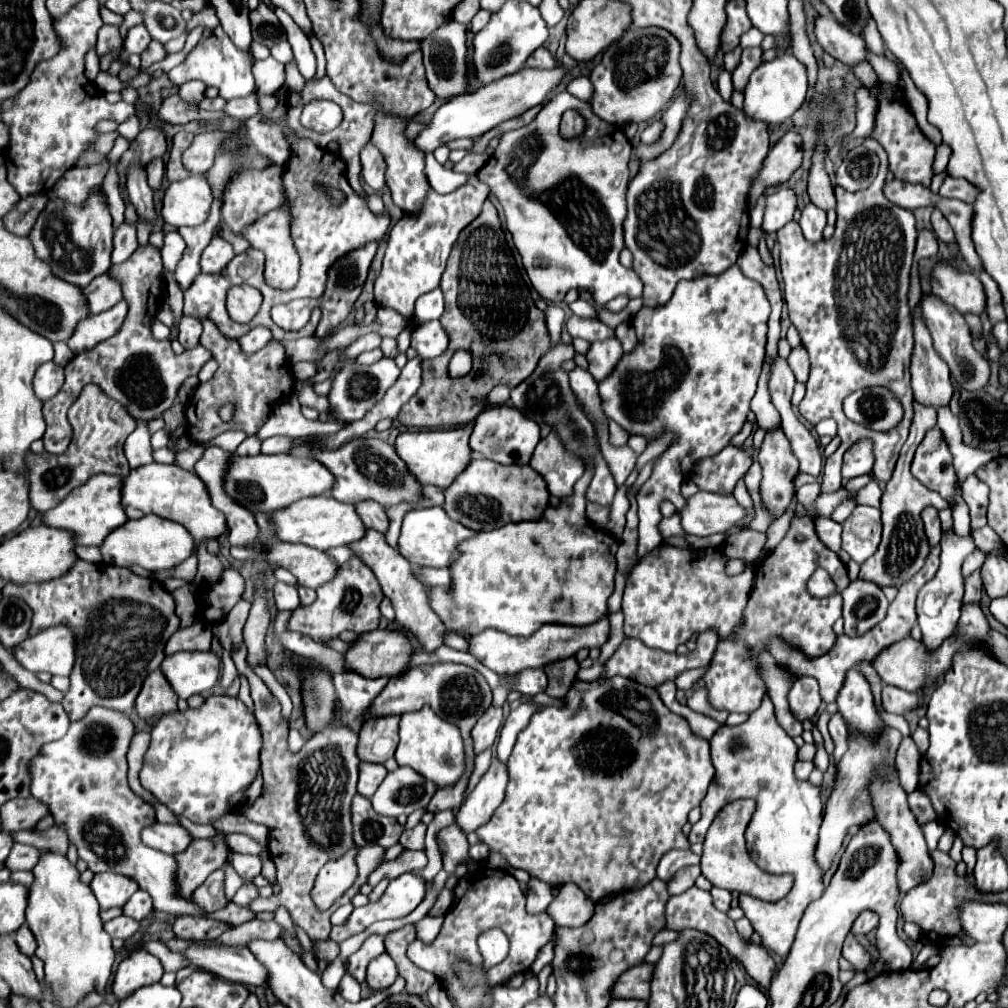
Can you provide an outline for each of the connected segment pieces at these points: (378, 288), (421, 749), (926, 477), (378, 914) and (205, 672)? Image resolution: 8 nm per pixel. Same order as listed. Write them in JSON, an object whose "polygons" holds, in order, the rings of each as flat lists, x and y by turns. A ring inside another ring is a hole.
{"polygons":[[[472,175,465,185,455,189,453,193,437,195,435,191,429,191,417,217,403,215,403,219,389,231,383,271,375,281,375,303,383,307,393,307,399,315,411,319,417,297,439,287,453,243,457,241,461,229,467,227,481,213,481,205,489,193,489,186,476,175]],[[431,709,401,715,399,721,399,745,395,751,397,765,409,765,423,777,429,777,437,787,455,783,463,773,463,739,455,725,443,721]],[[939,427,927,431,925,439,915,451,911,473,931,491,937,491,951,507,955,507,957,473,953,467,953,455]],[[403,873,393,879,377,903,369,903,351,913,349,921,343,927,333,927,331,939,341,943,347,937,365,931,371,923,381,919,401,919,407,917,427,893,427,881,417,873]],[[179,651,163,659,161,671,181,699,211,689,219,679,221,661,207,651]]]}

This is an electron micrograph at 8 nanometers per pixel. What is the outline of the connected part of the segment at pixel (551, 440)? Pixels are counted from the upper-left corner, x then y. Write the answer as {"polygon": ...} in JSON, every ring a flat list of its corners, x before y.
{"polygon":[[549,433,539,441,529,465,545,479,547,491,555,497,571,495,573,483,583,475,581,461,577,457,571,457,571,453,567,453,563,445,559,445,555,433]]}

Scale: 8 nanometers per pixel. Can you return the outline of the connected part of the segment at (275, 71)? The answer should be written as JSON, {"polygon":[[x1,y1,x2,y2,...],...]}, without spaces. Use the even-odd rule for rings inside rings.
{"polygon":[[273,57,265,61,257,61,253,65,253,77,257,93,277,93,285,83,285,65,275,61]]}

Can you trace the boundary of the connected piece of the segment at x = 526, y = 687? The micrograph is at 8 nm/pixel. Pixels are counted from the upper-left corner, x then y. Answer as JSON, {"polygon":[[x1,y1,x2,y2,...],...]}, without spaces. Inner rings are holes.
{"polygon":[[523,669,517,675,507,675,511,691,525,695,537,695,547,687,547,675,543,669]]}

